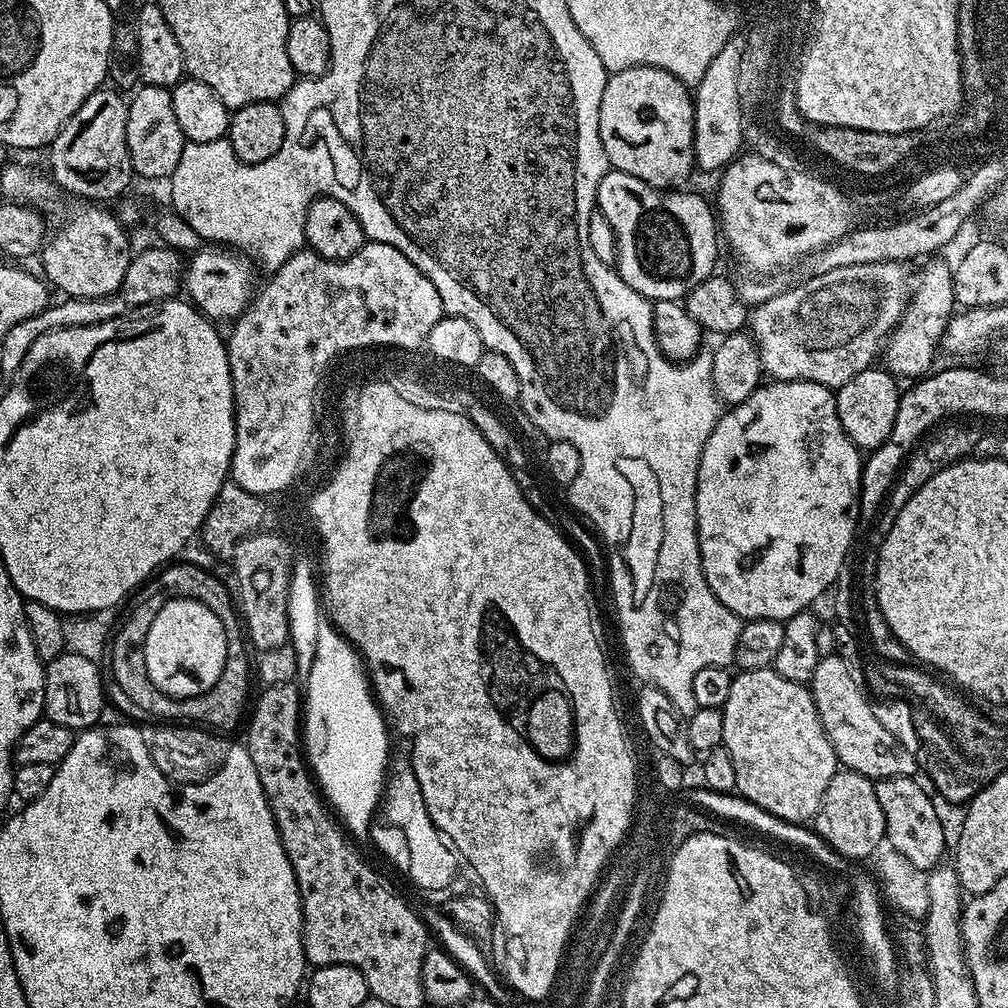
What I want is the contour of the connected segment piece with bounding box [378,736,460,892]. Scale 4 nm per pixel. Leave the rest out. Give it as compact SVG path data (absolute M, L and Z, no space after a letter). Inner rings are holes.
M400 736L395 739L385 775L384 795L381 796L378 818L381 823L393 825L404 832L410 855L406 874L413 884L422 889L422 892L449 889L460 862L457 853L445 842L426 810L425 798L422 797L417 775L414 774L410 747L409 737Z

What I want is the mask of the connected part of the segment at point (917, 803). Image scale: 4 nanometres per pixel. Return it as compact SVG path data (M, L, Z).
M895 776L875 781L878 804L883 810L885 837L892 846L902 853L923 872L931 871L939 865L947 846L942 826L934 810L932 796L920 788L917 779L910 776Z

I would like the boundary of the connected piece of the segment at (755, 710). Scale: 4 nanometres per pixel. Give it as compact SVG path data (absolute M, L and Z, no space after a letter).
M775 668L737 671L732 677L730 698L722 709L722 734L724 747L734 762L736 792L766 810L778 819L789 822L808 822L820 808L822 794L830 786L830 778L838 771L838 761L830 742L824 736L824 727L818 718L811 691L790 678L782 678Z

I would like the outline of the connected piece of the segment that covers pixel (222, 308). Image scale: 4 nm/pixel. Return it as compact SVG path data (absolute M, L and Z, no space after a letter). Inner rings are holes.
M204 246L201 252L192 256L192 261L187 261L182 272L182 288L187 299L195 304L209 320L235 321L247 310L254 295L252 288L252 268L254 264L247 255L235 250L225 250L220 246Z

